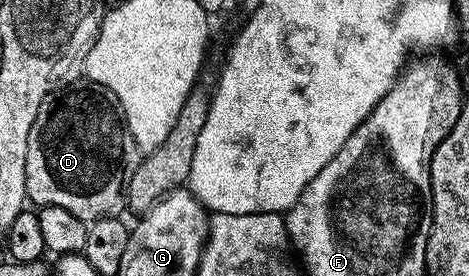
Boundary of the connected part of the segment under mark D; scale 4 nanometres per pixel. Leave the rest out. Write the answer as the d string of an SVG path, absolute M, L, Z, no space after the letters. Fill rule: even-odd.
M85 80L49 94L37 109L35 124L27 140L26 199L37 208L67 208L71 216L79 216L79 220L87 224L120 215L120 210L126 209L125 193L131 184L131 176L135 176L135 168L143 157L138 139L133 139L129 130L132 130L130 123L125 121L117 97L105 86Z

